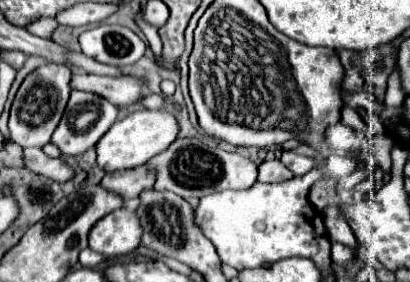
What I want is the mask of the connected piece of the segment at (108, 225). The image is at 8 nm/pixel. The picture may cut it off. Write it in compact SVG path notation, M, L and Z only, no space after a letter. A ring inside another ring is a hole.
M117 209L105 215L89 231L89 247L105 257L127 255L141 243L141 225L135 213Z

